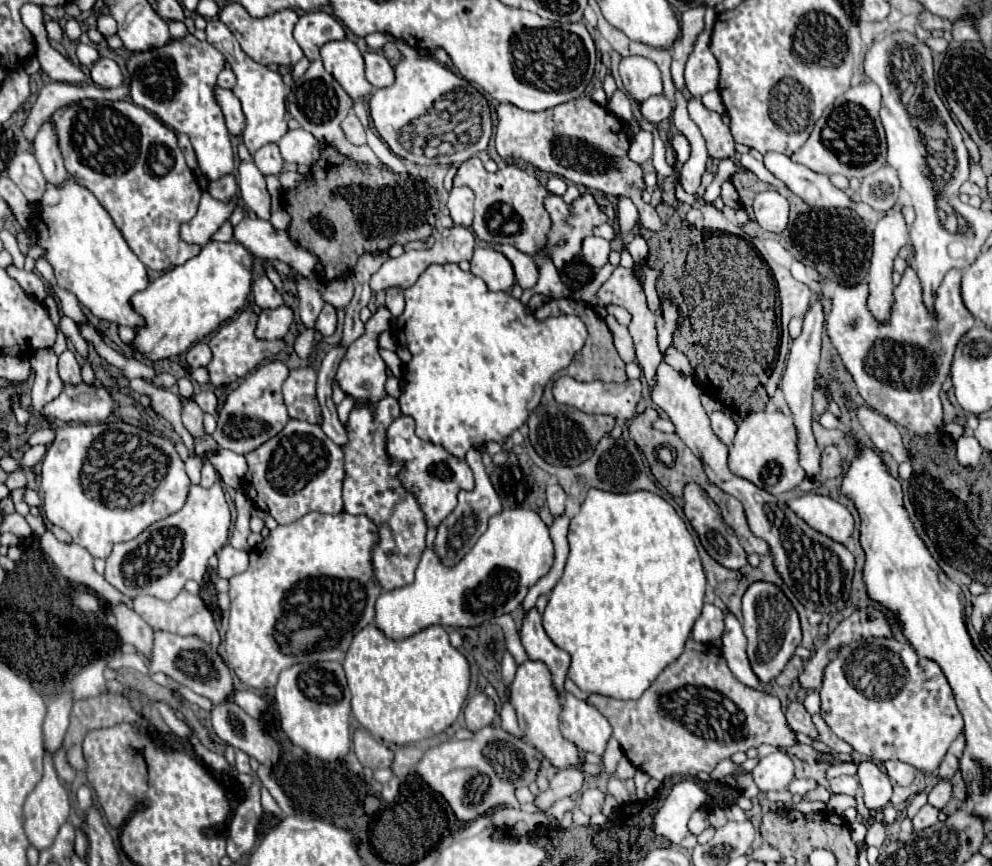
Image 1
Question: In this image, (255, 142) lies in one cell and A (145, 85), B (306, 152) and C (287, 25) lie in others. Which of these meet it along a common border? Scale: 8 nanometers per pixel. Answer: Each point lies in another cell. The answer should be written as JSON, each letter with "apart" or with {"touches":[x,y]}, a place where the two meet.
{"A":{"touches":[218,50]},"B":{"touches":[283,135]},"C":{"touches":[239,43]}}

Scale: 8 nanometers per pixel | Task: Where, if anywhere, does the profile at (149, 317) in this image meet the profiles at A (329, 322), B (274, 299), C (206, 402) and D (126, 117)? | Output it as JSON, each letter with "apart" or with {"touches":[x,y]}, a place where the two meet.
{"A":"apart","B":{"touches":[250,285]},"C":"apart","D":{"touches":[185,262]}}

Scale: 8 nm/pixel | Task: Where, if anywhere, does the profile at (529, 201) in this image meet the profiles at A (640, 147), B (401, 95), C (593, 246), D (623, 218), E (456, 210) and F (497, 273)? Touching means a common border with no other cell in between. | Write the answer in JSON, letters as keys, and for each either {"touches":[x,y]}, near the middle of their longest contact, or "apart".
{"A":"apart","B":{"touches":[468,159]},"C":"apart","D":"apart","E":{"touches":[474,199]},"F":{"touches":[488,246]}}

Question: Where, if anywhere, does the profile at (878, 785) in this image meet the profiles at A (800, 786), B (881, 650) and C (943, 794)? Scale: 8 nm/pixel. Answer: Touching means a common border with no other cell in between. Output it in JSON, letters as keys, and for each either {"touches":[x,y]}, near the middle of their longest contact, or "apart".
{"A":"apart","B":{"touches":[872,760]},"C":"apart"}

